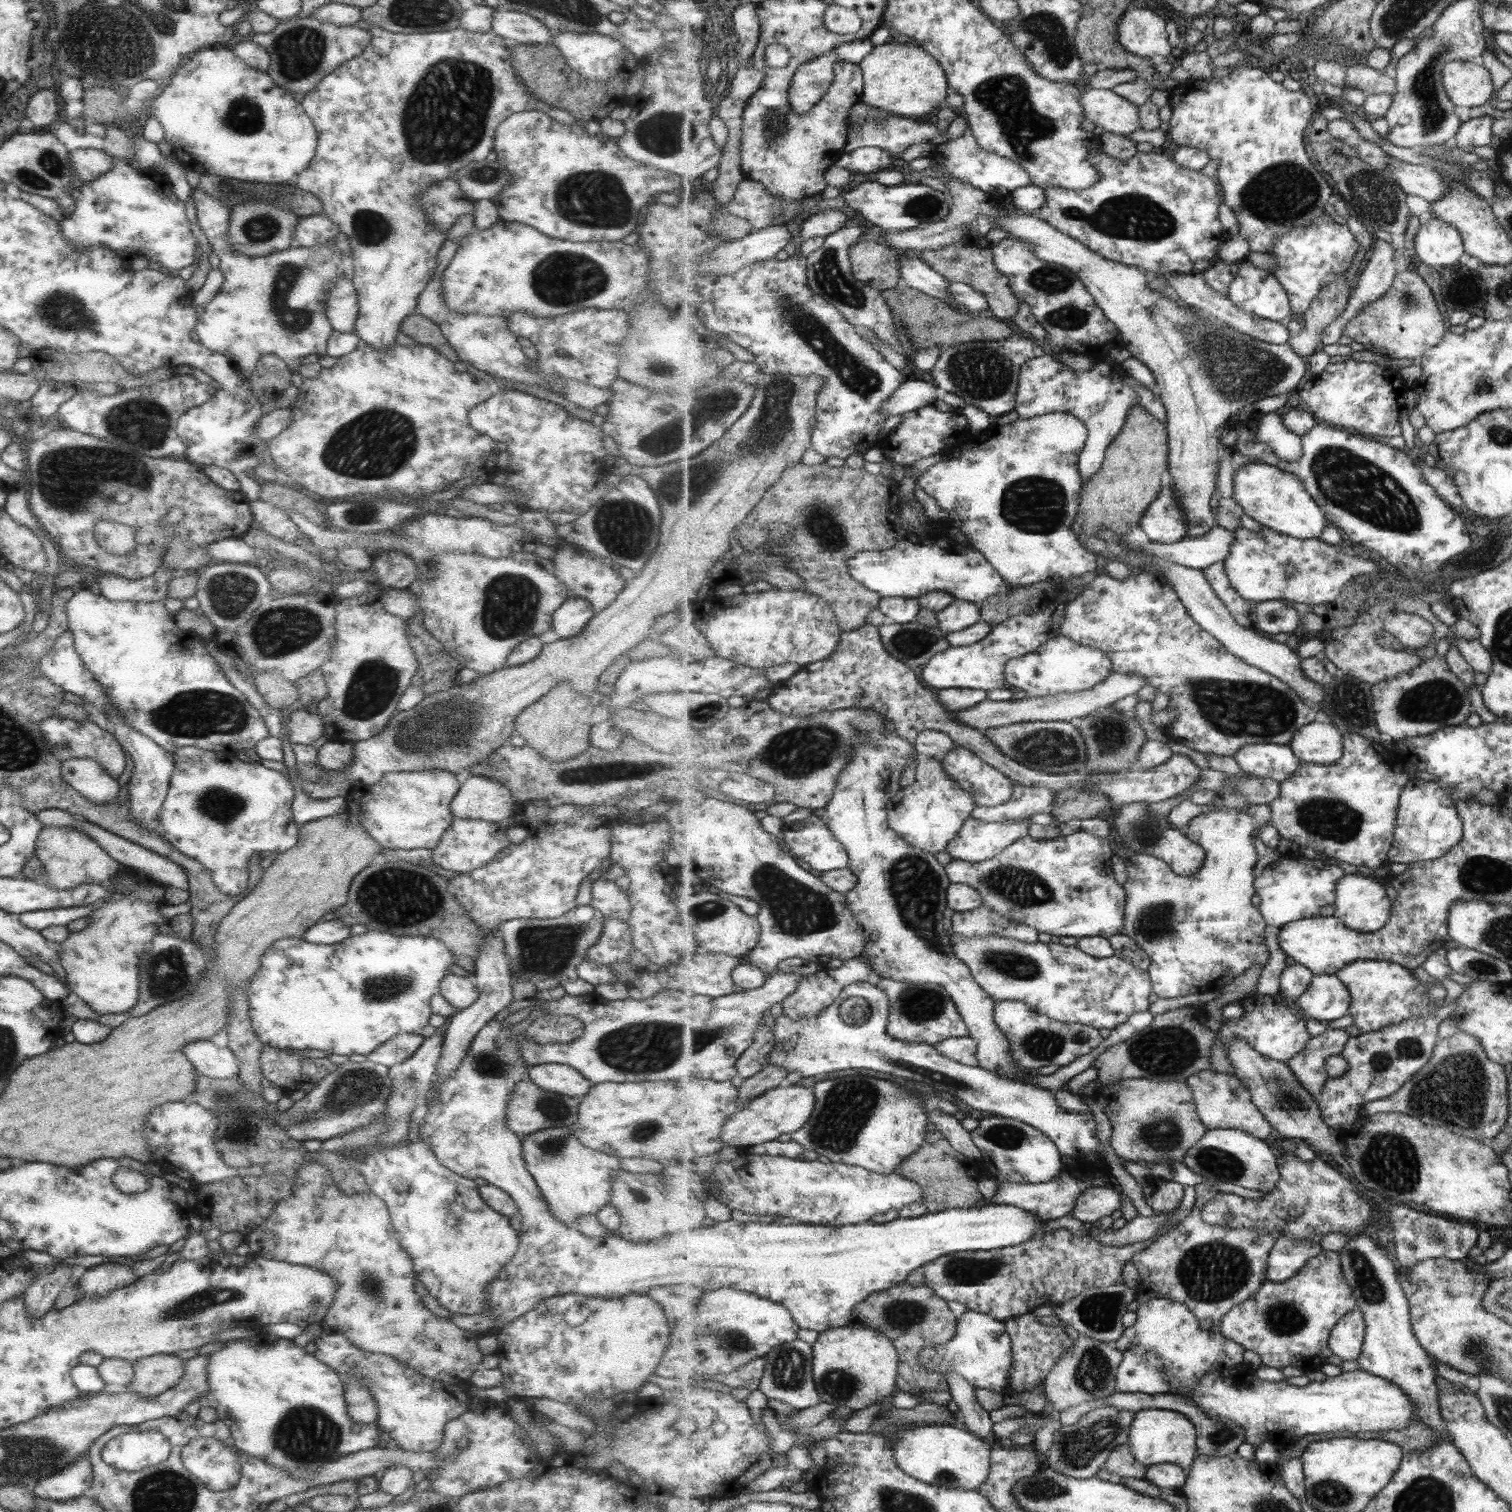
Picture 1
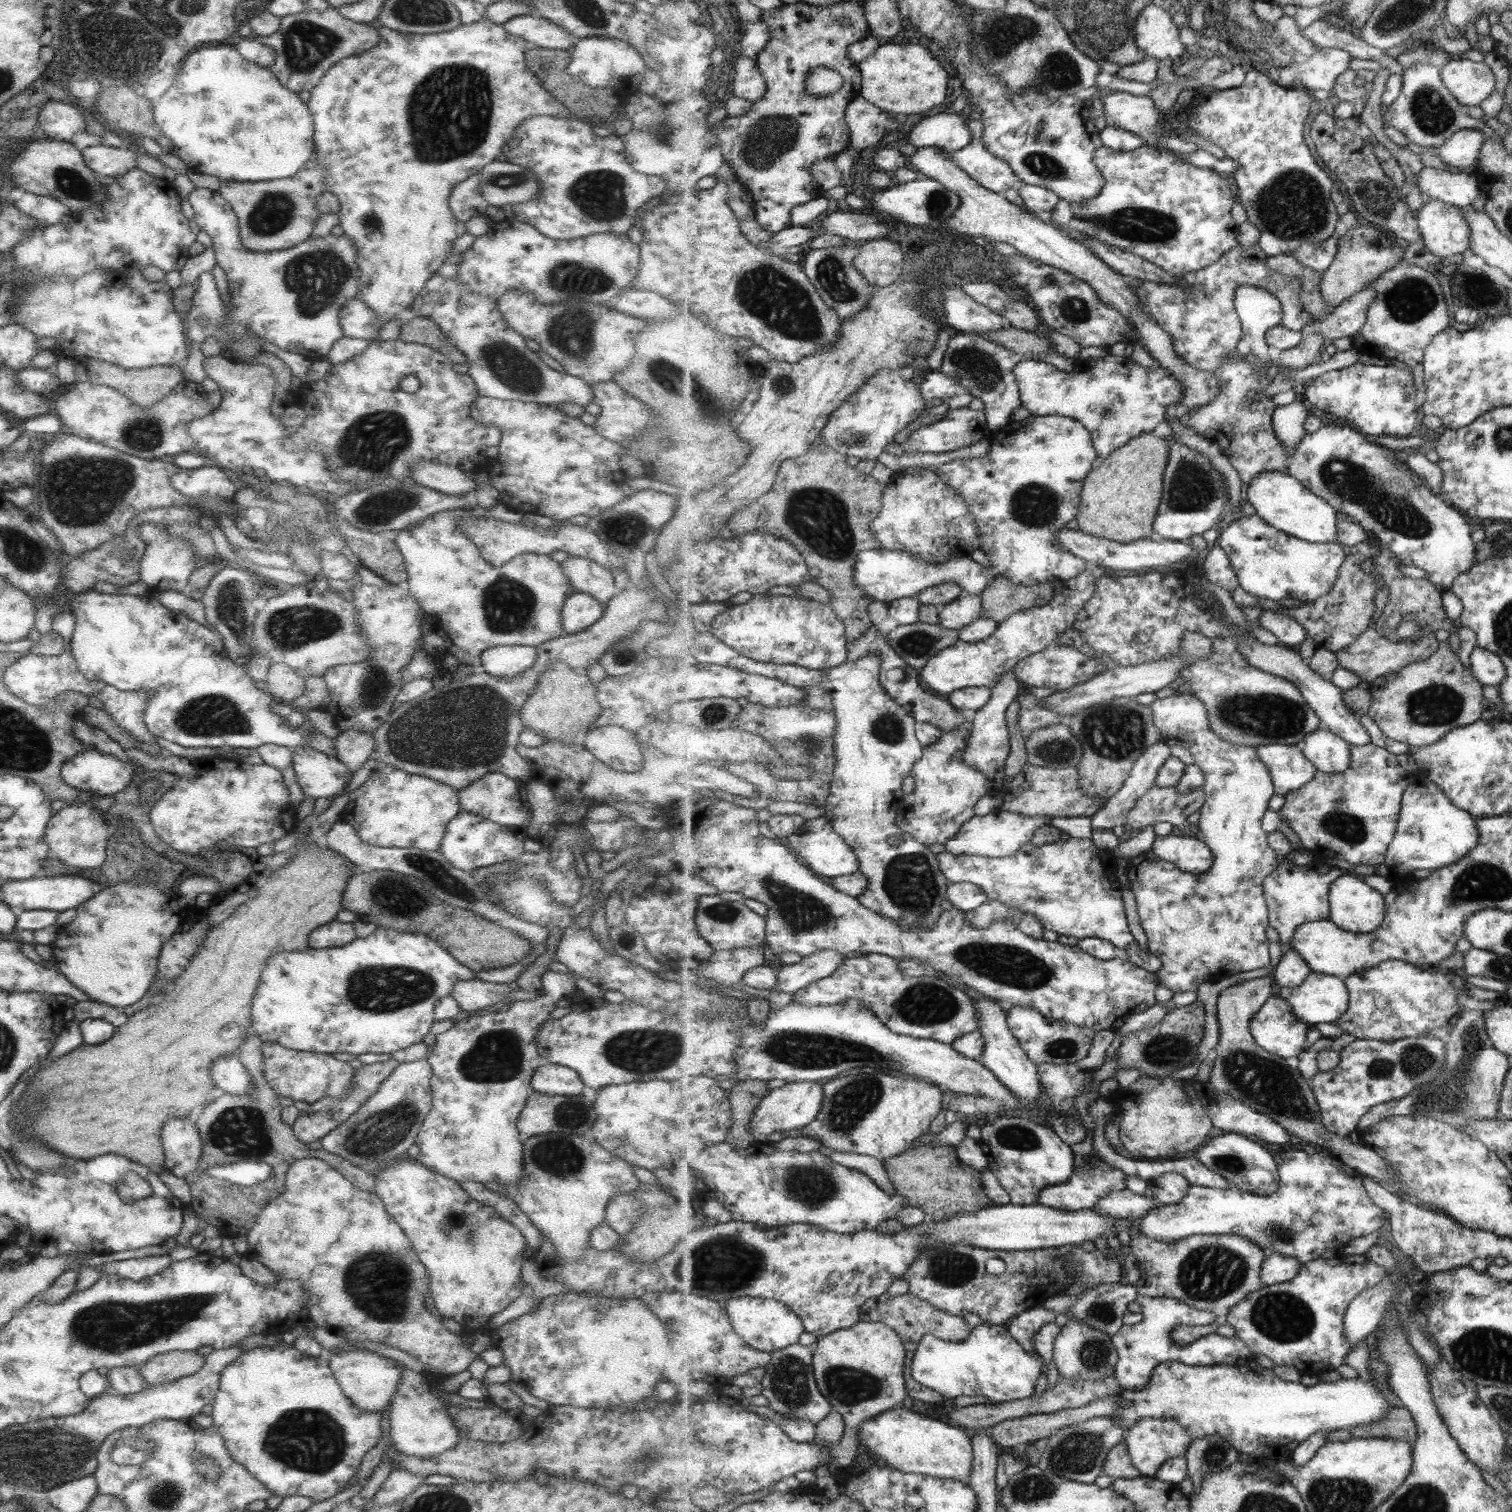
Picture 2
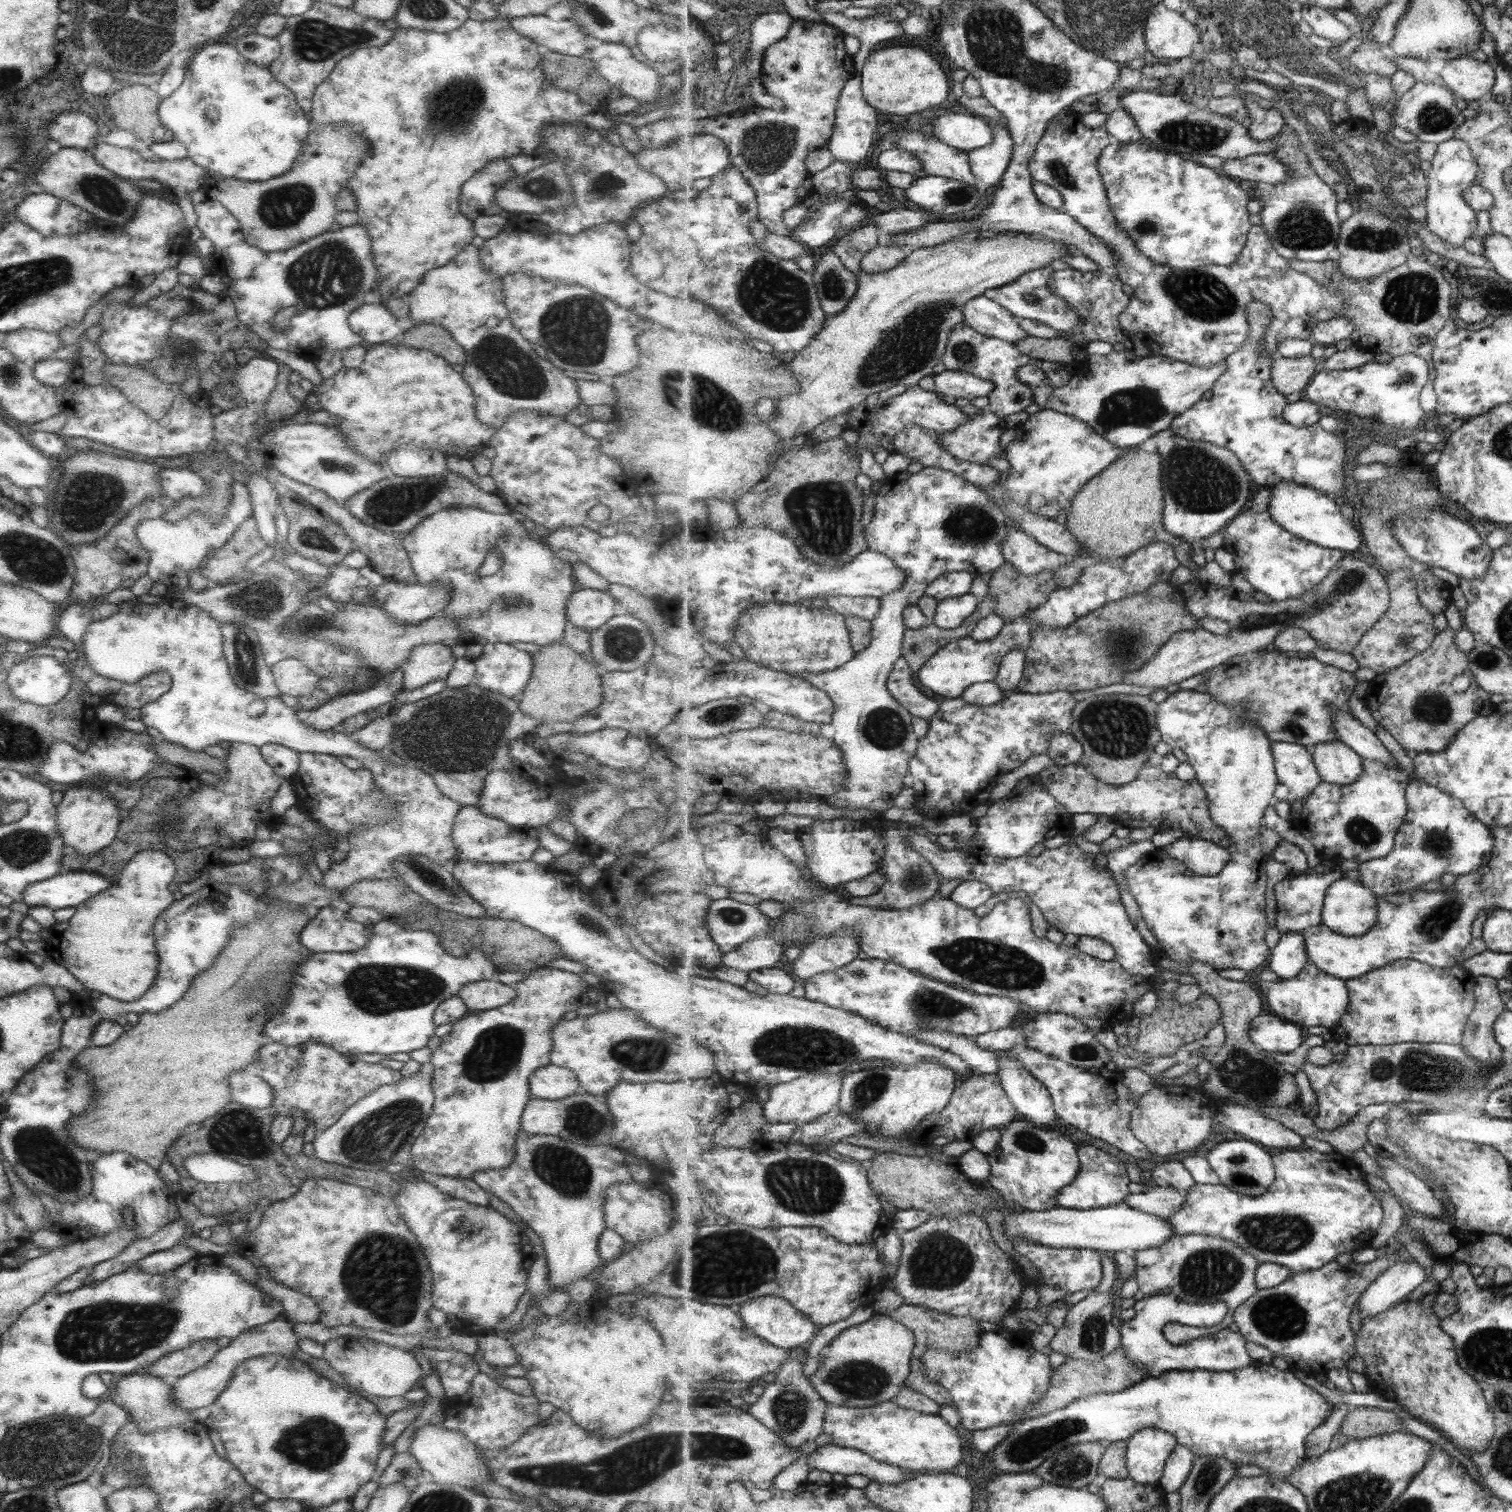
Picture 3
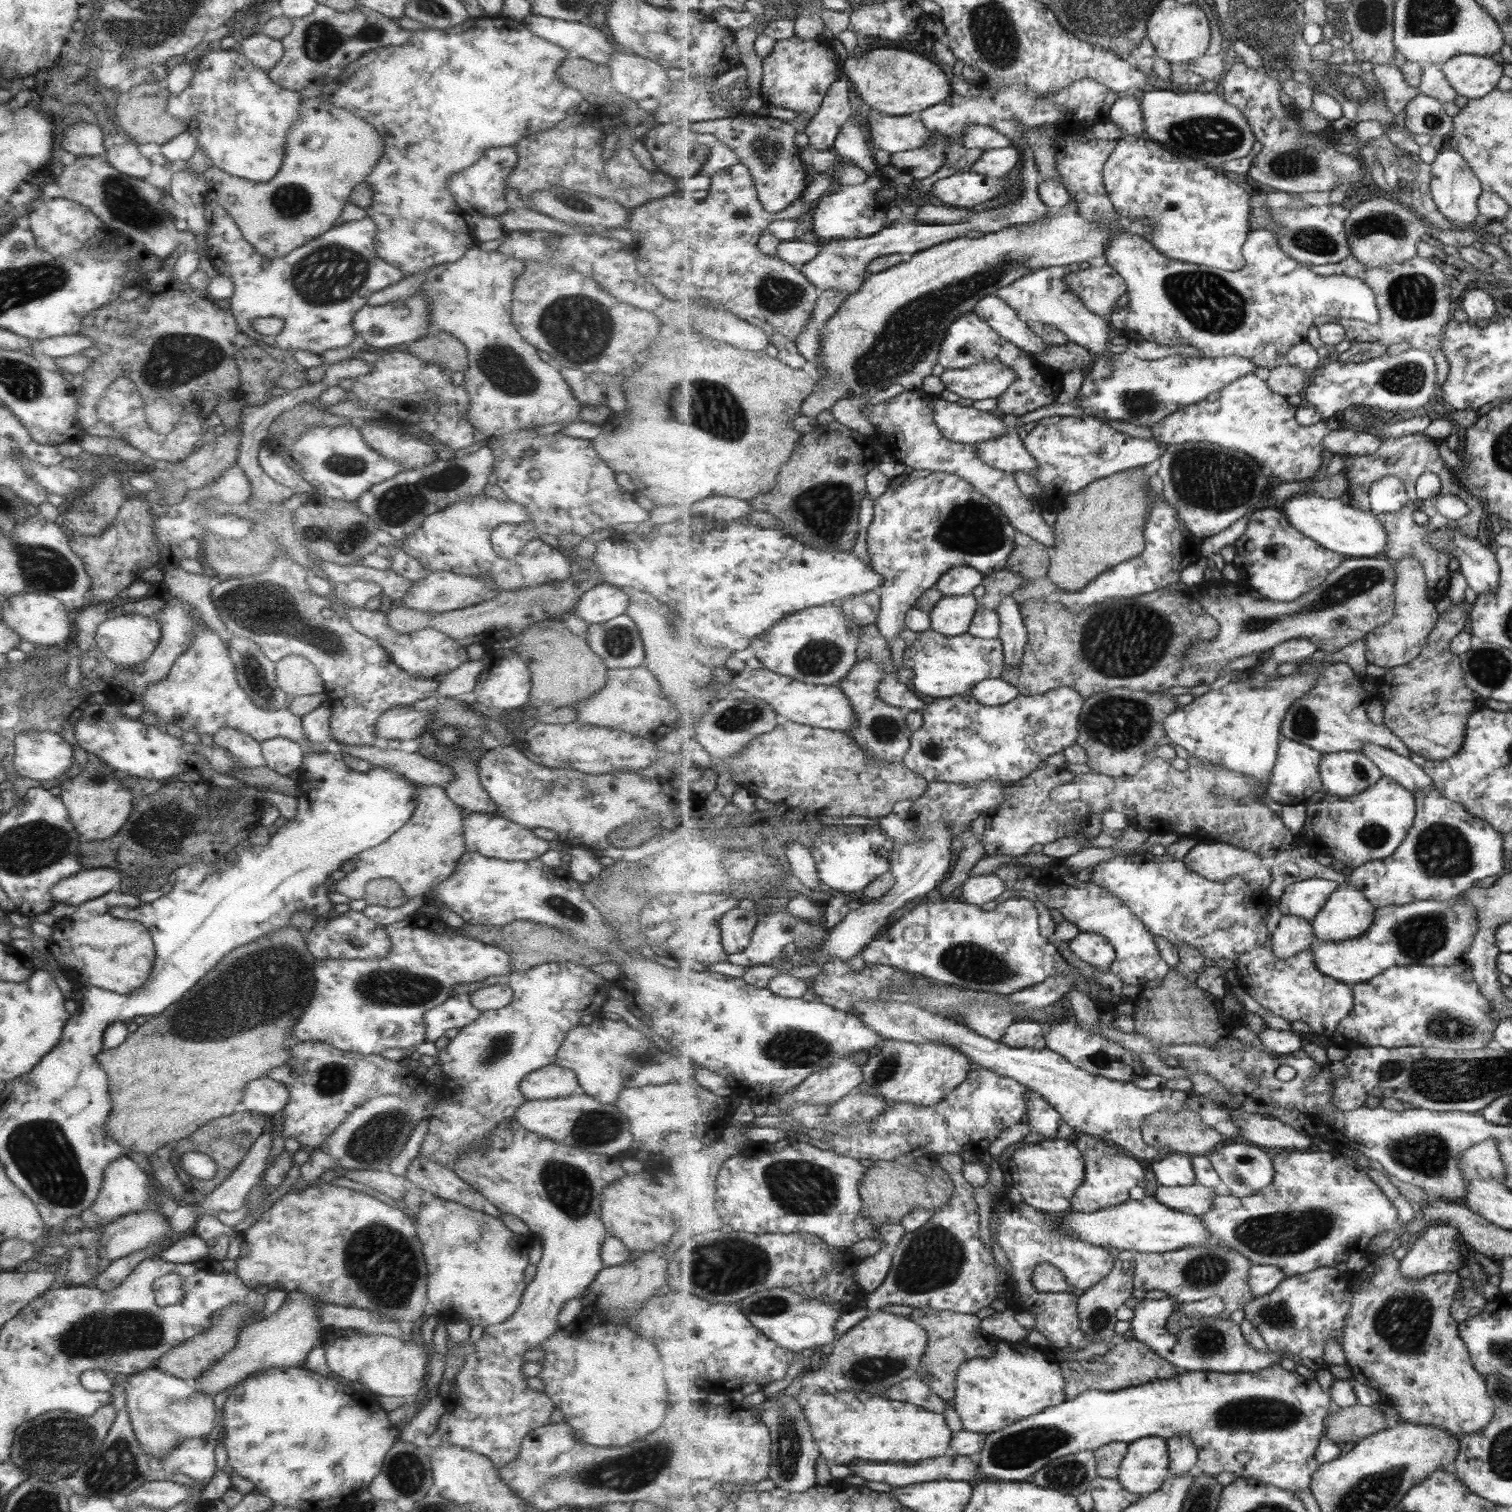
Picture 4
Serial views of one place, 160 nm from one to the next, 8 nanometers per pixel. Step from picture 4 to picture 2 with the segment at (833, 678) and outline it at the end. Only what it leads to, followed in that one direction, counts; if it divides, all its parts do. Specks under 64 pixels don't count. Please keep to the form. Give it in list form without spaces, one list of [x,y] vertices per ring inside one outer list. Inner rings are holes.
[[[753,595],[746,604],[729,605],[713,621],[710,632],[727,646],[757,662],[806,666],[811,670],[835,668],[849,658],[849,640],[846,637],[846,623],[839,618],[829,603],[817,602],[801,596]]]

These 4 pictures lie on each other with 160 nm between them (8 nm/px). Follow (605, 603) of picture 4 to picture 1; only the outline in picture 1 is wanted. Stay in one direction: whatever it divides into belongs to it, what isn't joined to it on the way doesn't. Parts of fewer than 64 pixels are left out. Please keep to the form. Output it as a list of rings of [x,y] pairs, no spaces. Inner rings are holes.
[[[569,597],[551,614],[550,630],[559,639],[571,638],[583,630],[593,615],[593,610],[585,600]]]

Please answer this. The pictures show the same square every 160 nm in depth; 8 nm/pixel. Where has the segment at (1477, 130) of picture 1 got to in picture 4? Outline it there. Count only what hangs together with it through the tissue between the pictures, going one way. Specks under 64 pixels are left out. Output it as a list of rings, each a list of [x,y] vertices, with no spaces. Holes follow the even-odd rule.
[[[1444,144],[1432,162],[1431,192],[1439,212],[1442,212],[1456,226],[1474,224],[1479,218],[1478,200],[1482,196],[1482,181],[1474,167],[1457,149]]]

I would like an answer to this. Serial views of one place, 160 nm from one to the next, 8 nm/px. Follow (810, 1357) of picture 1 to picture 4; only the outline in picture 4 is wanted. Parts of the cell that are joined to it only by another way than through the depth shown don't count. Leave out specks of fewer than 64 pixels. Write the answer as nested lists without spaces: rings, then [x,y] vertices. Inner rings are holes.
[[[779,1394],[774,1401],[766,1400],[762,1404],[763,1412],[760,1418],[770,1428],[773,1439],[774,1460],[771,1465],[770,1479],[774,1480],[779,1488],[800,1493],[817,1486],[815,1464],[821,1450],[811,1430],[811,1424],[796,1397],[791,1394]]]

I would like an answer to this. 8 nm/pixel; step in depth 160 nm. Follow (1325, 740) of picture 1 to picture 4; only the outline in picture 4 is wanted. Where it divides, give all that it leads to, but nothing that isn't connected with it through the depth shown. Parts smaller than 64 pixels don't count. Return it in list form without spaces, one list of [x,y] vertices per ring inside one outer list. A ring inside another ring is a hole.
[[[1323,753],[1319,765],[1325,790],[1341,798],[1363,794],[1383,778],[1383,771],[1365,753]]]

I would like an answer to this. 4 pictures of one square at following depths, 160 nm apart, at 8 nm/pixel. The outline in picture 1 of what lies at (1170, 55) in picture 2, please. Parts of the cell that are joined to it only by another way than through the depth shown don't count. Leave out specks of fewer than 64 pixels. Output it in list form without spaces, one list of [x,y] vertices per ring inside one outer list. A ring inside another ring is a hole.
[[[1131,6],[1118,22],[1118,41],[1133,54],[1163,59],[1173,50],[1167,38],[1167,22],[1157,11]]]

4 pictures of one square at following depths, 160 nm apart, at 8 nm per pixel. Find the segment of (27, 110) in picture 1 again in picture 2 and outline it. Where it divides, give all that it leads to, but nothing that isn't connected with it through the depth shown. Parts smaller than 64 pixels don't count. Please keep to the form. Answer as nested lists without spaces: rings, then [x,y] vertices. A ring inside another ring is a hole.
[[[47,100],[38,108],[37,124],[39,130],[43,130],[44,138],[67,142],[73,134],[85,129],[83,117],[77,108],[57,100]]]

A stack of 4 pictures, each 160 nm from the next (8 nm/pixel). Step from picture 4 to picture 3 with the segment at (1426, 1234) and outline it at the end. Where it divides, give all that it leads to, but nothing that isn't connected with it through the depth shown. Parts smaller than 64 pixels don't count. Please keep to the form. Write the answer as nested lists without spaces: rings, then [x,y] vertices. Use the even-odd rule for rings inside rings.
[[[1413,1258],[1397,1260],[1387,1273],[1379,1276],[1358,1301],[1360,1317],[1377,1317],[1402,1302],[1426,1282],[1427,1270]]]

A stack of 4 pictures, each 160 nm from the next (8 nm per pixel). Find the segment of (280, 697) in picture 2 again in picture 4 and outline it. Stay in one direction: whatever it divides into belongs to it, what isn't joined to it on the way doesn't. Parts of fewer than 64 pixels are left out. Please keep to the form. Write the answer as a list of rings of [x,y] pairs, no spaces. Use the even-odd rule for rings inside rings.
[[[294,654],[274,662],[276,685],[289,696],[307,696],[325,692],[315,667],[306,659]]]

